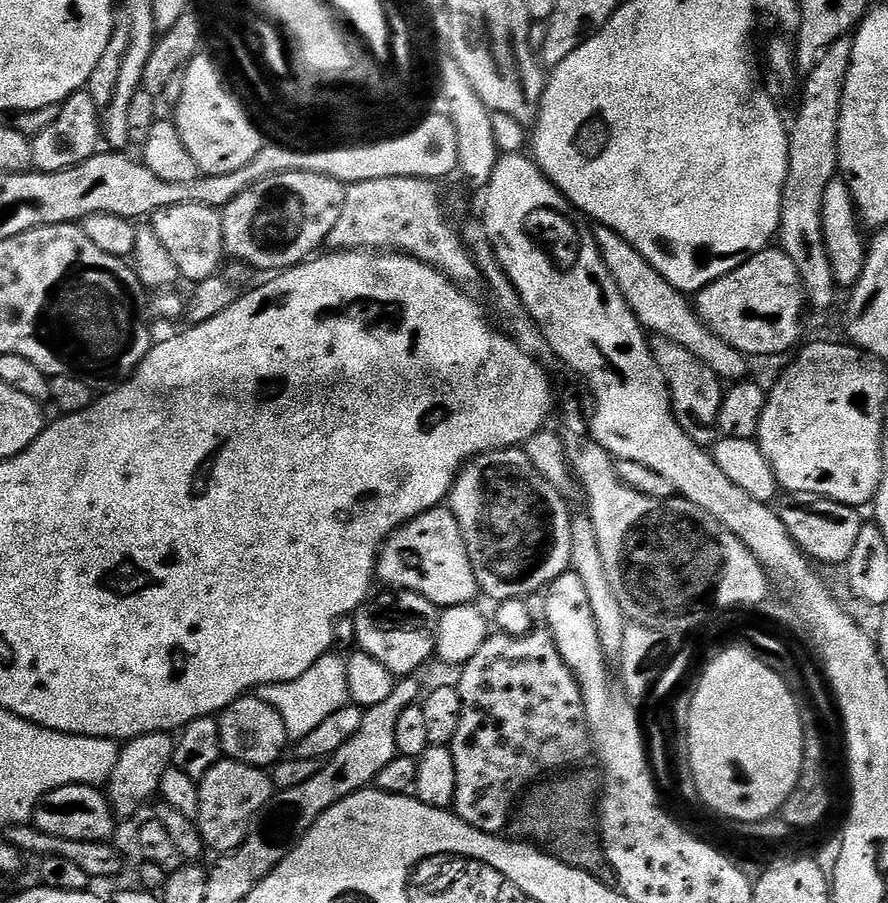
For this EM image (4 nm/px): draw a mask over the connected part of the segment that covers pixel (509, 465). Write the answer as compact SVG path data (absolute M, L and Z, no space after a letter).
M520 446L482 452L469 460L457 474L452 483L450 507L454 518L458 518L460 536L466 542L468 562L476 575L476 587L492 602L519 600L533 592L544 592L554 578L571 569L573 513L568 512L568 504L560 495L561 489L538 474L534 462L530 462Z

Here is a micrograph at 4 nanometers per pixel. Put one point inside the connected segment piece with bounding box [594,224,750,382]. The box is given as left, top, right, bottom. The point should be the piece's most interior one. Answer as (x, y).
(658, 307)

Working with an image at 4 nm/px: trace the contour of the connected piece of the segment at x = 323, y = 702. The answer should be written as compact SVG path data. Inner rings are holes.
M329 654L318 658L302 678L294 678L290 682L265 684L259 689L258 695L265 700L278 714L282 714L282 722L286 722L289 741L295 742L306 738L318 727L321 722L326 722L330 714L349 707L348 687L346 686L346 659L343 655Z

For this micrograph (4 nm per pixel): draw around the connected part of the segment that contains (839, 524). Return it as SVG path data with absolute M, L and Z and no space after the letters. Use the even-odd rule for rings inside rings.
M784 492L779 497L775 509L797 548L809 561L817 565L847 565L850 554L854 554L854 545L858 542L858 534L862 527L862 519L860 520L859 516L861 513L857 509L851 508L849 504L834 502L825 496L801 492Z

